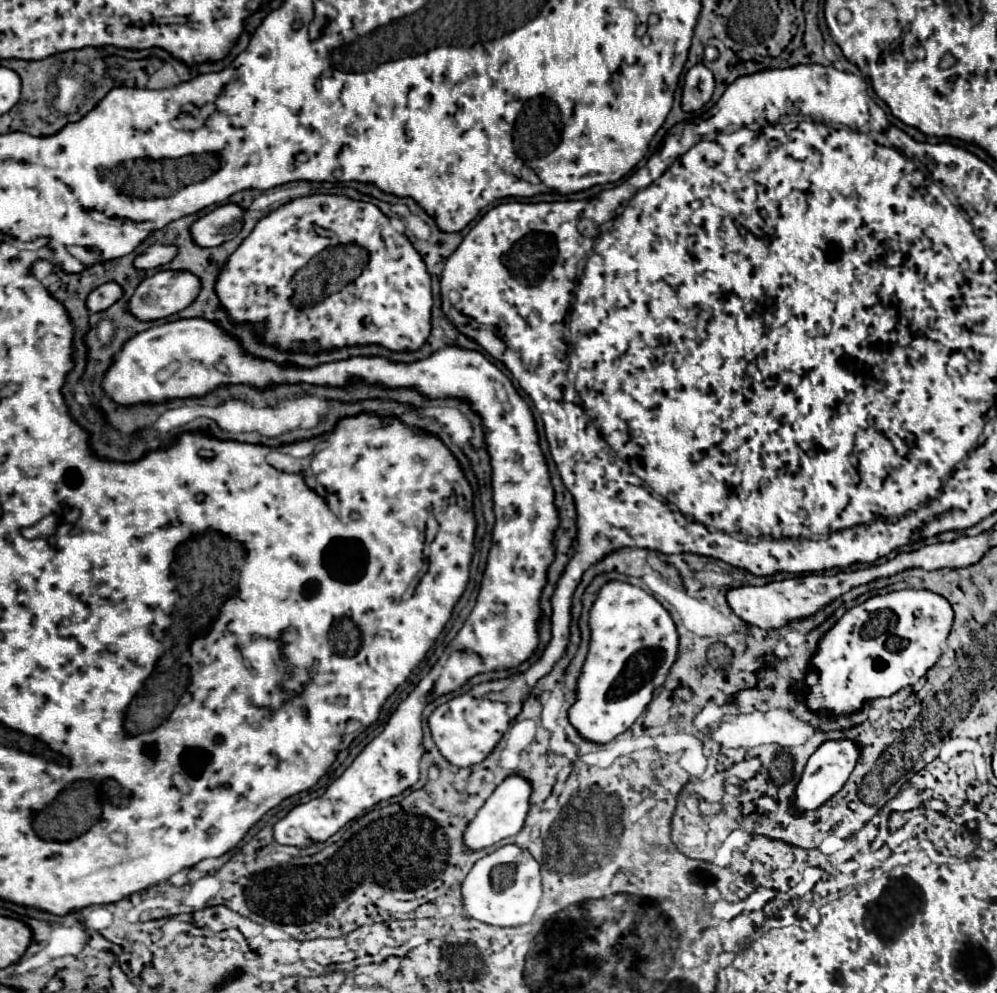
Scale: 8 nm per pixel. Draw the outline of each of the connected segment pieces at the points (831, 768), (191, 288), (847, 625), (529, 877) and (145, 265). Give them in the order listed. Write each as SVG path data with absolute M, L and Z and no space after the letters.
M827 740L827 742L823 742L815 750L815 754L809 758L805 772L801 776L801 782L795 790L795 794L797 794L795 810L799 810L799 812L815 810L821 804L825 804L831 796L835 796L843 788L843 784L847 782L847 778L853 772L859 756L861 756L861 750L853 740Z
M159 270L155 276L145 278L137 286L135 294L129 300L129 312L133 312L137 318L141 318L145 322L147 320L157 320L157 318L167 318L167 316L177 314L183 308L187 308L197 298L199 288L201 288L201 278L197 278L193 272L187 272L187 270L179 270L179 272Z
M901 590L873 596L847 610L821 638L817 656L813 656L813 666L819 674L807 674L807 682L801 686L807 690L809 708L849 714L863 710L865 700L891 696L915 684L939 660L941 644L947 640L951 624L951 604L931 590Z
M507 844L475 862L463 880L463 906L469 918L493 926L521 926L531 922L541 900L541 864L529 850Z
M153 244L143 254L139 254L135 258L135 266L139 270L149 270L149 268L165 266L165 264L169 264L177 256L177 252L179 252L177 246L171 246L171 244Z

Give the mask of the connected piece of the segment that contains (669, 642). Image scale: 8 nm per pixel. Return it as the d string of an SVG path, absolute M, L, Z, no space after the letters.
M607 582L593 608L591 608L591 646L587 660L583 664L583 672L579 676L579 696L577 702L569 708L569 722L577 728L577 732L597 744L607 744L621 732L625 732L647 708L653 698L653 690L659 688L671 666L677 660L679 652L679 634L671 614L645 590L631 586L627 582Z

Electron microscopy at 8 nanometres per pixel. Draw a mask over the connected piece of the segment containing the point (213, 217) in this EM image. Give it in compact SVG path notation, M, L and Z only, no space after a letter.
M237 204L217 206L191 226L191 236L199 246L219 246L235 238L243 228L243 208Z

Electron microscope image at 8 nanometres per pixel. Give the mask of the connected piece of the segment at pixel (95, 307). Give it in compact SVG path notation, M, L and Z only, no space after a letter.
M107 282L89 294L87 306L93 312L101 312L101 310L107 310L109 306L113 306L121 296L123 296L123 288L117 282Z

